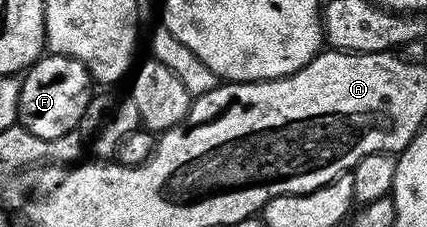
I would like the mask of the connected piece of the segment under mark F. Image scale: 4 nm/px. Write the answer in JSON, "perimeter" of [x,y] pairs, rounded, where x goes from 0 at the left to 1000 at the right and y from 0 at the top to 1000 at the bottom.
{"perimeter":[[[115,229],[68,286],[47,361],[42,546],[89,612],[136,612],[176,590],[220,423],[220,352],[178,256]]]}

